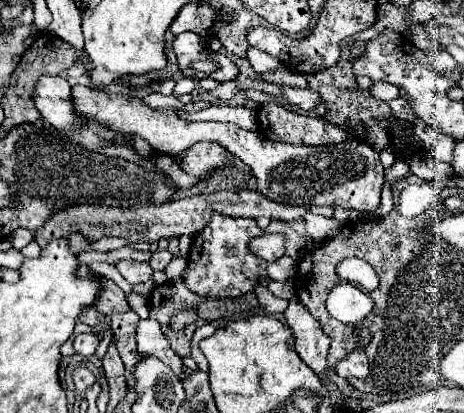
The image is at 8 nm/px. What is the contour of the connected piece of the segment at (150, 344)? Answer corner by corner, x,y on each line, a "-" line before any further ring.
141,320
137,326
137,344
139,344
139,352
143,356
155,356
159,358
163,364
167,364
173,374
183,380
187,374
183,372
183,360
171,350
169,340
163,336
161,326
155,324
153,320

